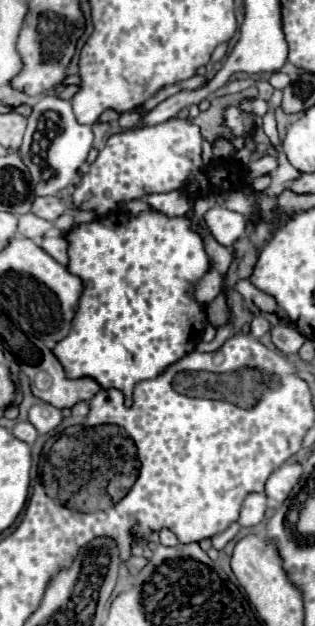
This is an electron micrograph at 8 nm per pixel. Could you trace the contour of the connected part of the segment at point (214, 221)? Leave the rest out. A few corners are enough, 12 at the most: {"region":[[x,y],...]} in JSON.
{"region":[[225,206],[203,216],[213,238],[231,248],[245,234],[247,216]]}

